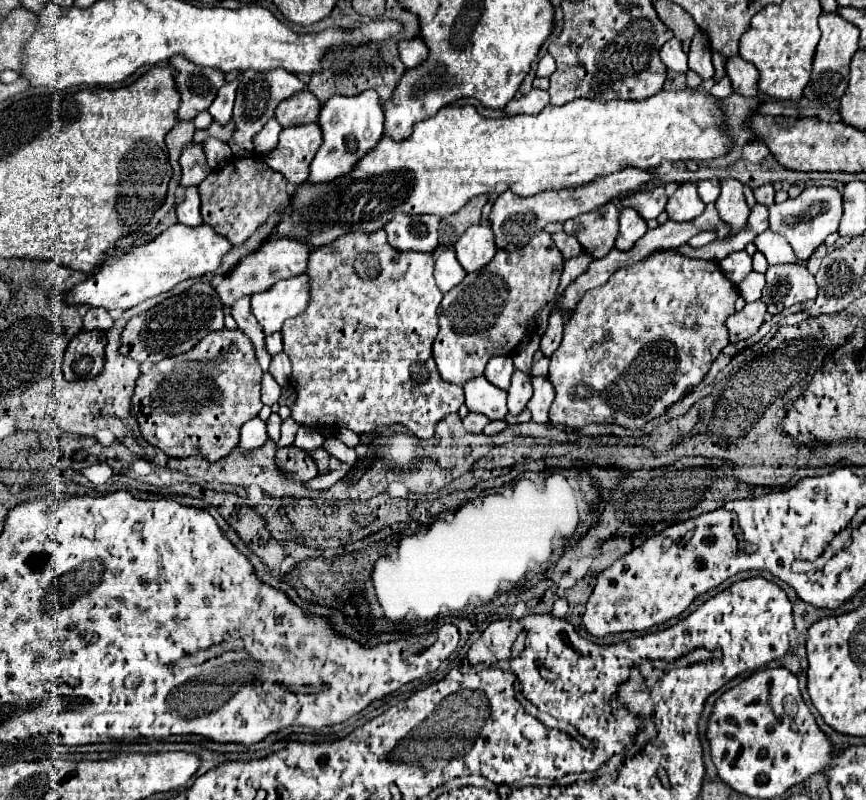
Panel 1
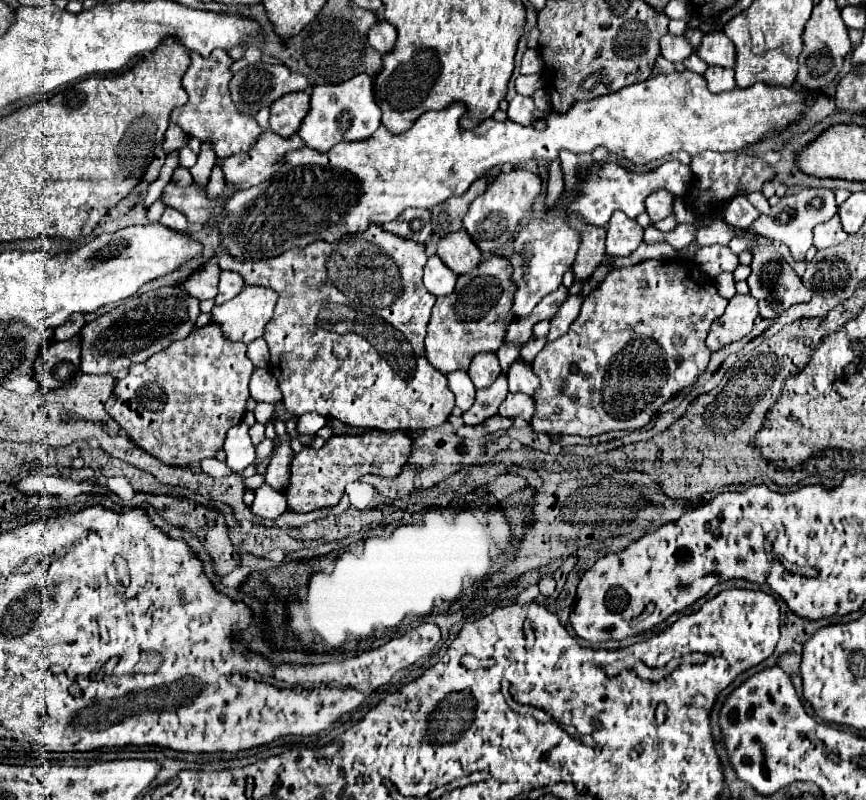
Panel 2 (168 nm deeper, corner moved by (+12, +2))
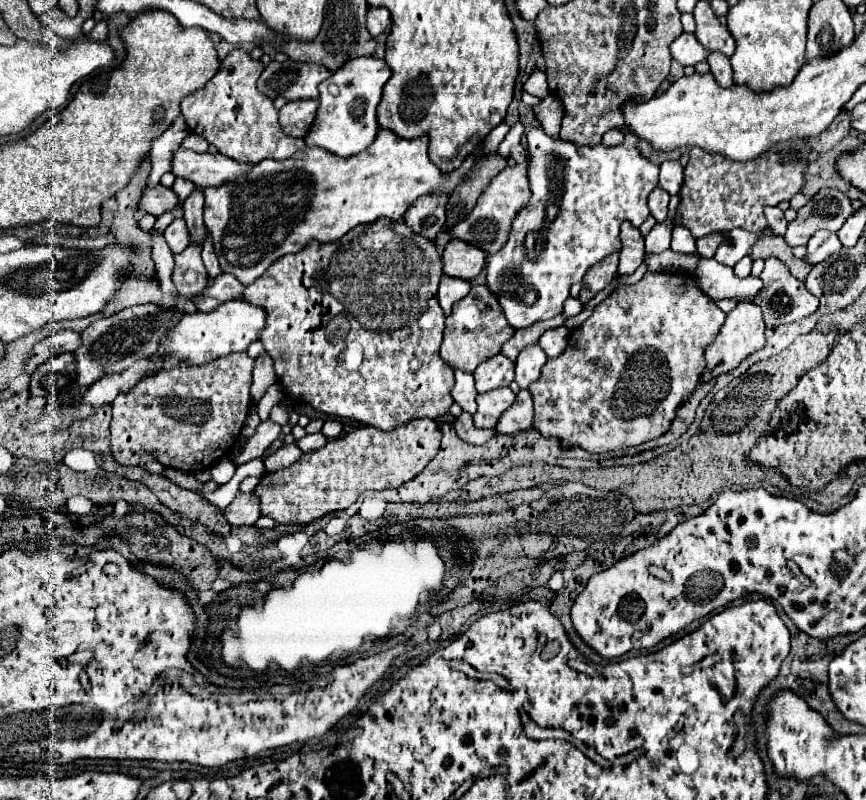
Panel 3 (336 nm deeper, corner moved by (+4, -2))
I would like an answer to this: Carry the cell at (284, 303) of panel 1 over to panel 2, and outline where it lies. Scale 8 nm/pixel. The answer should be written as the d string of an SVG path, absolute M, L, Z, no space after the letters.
M245 285L237 297L213 307L211 323L221 327L225 339L251 343L263 335L269 317L273 315L275 303L277 293L271 289Z

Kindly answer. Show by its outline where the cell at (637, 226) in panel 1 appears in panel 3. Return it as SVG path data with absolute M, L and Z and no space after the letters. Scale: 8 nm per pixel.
M625 221L621 225L621 253L619 253L619 273L621 275L631 275L641 263L643 263L643 235L637 227L629 225Z

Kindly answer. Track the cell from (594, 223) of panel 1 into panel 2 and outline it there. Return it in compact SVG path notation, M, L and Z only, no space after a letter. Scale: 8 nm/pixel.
M585 229L585 237L581 237L581 249L577 253L577 259L573 263L575 281L585 281L593 275L593 271L601 265L605 257L605 229Z

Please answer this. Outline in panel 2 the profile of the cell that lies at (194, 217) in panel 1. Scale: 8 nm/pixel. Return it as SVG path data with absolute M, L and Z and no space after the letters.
M165 209L165 213L163 213L159 223L169 227L169 229L173 229L173 231L177 231L177 233L185 233L187 225L189 225L187 217L183 213L177 213L175 209Z

